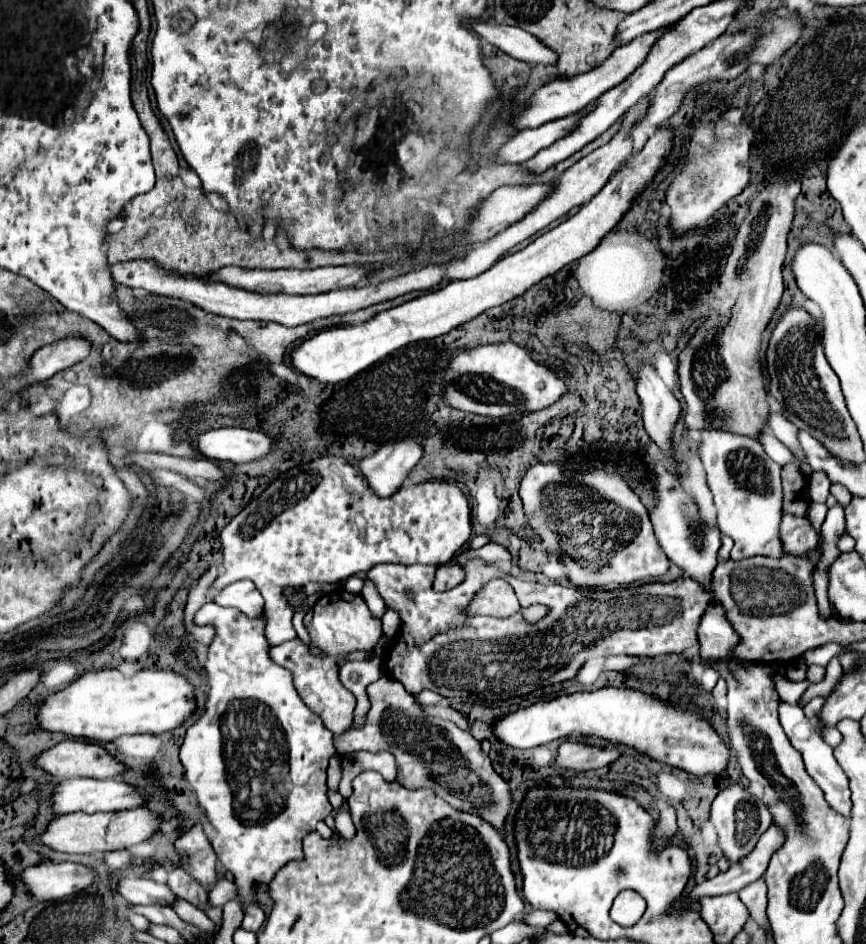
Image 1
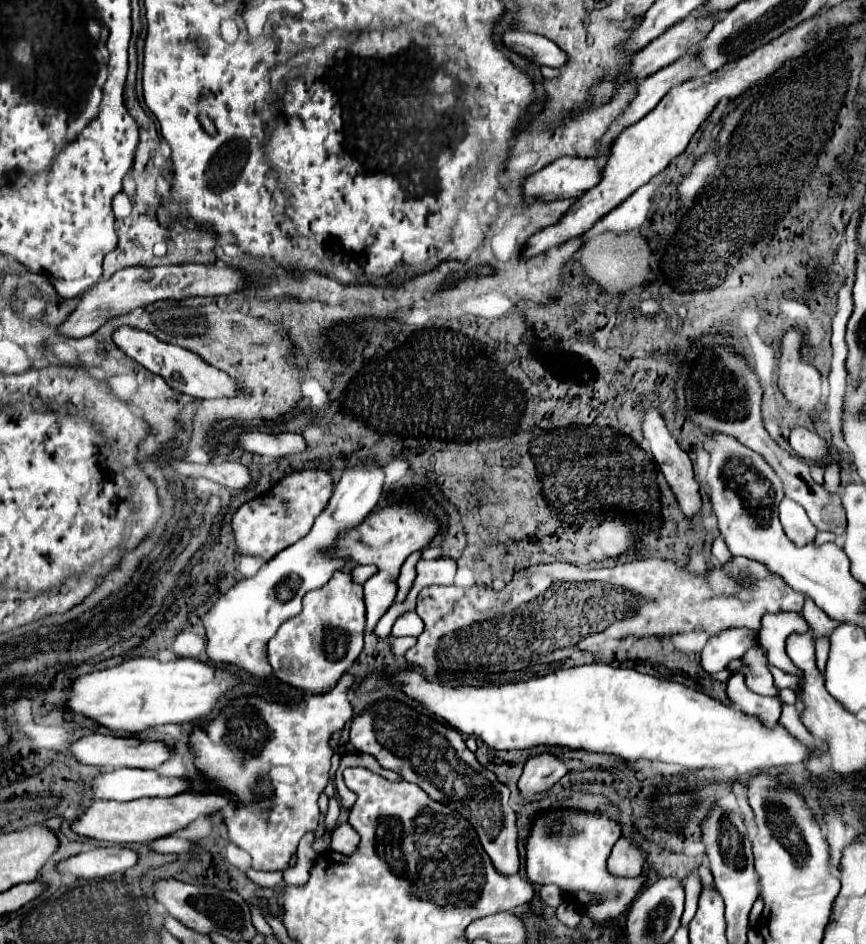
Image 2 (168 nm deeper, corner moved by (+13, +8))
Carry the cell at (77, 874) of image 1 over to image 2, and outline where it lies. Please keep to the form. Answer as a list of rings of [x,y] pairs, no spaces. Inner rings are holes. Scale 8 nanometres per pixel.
[[[129,844],[95,846],[79,856],[73,856],[59,864],[59,870],[77,878],[103,878],[109,874],[125,872],[139,862],[137,852]]]

